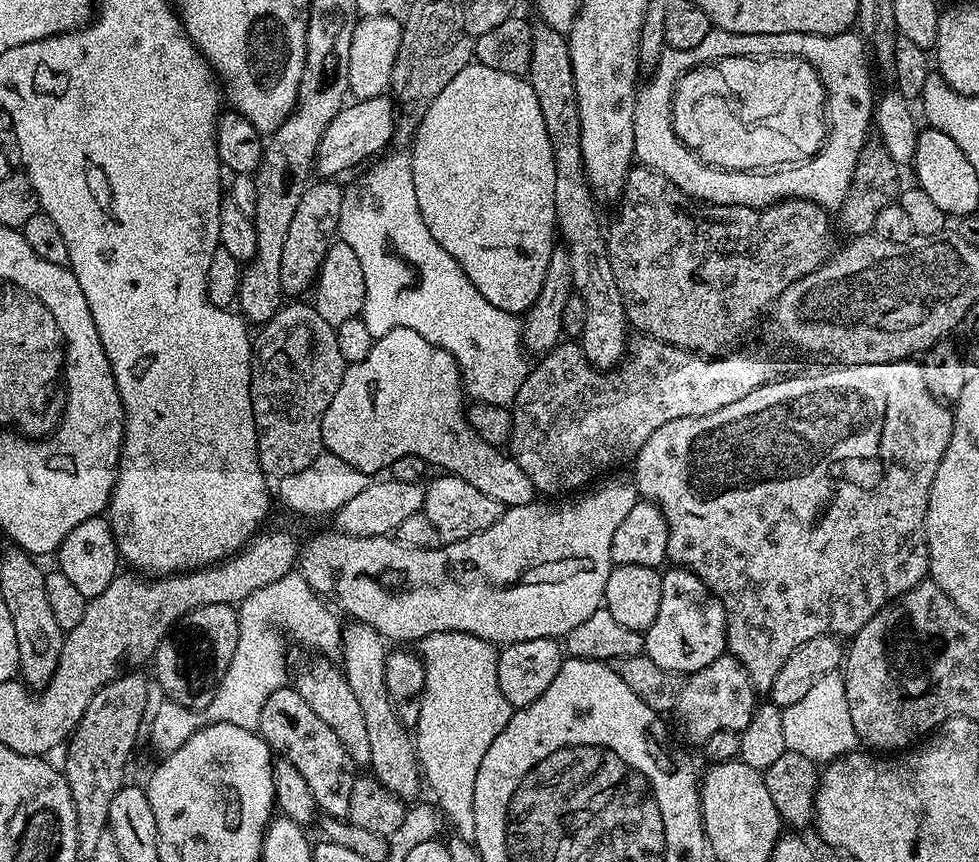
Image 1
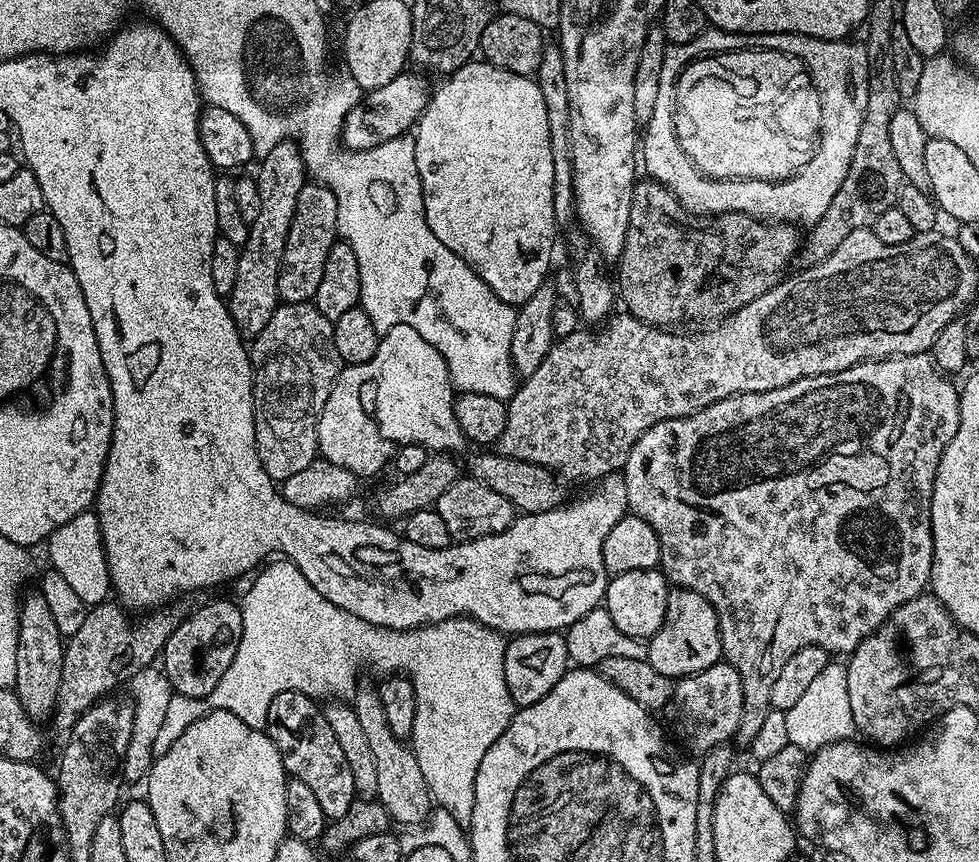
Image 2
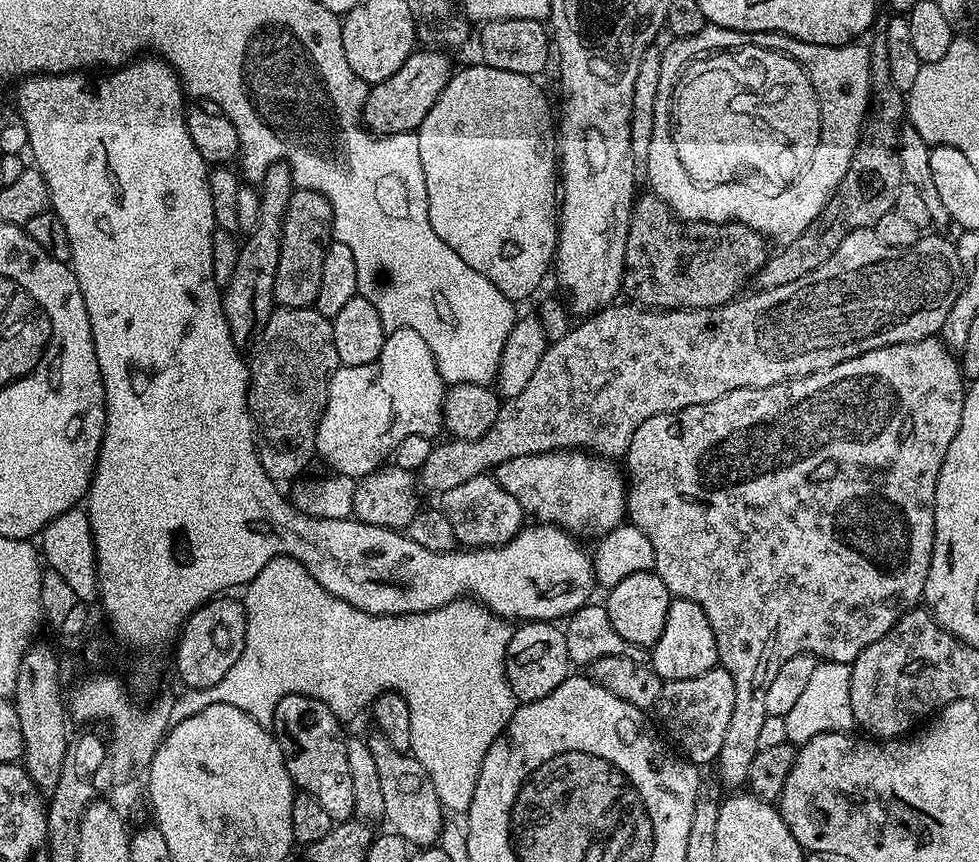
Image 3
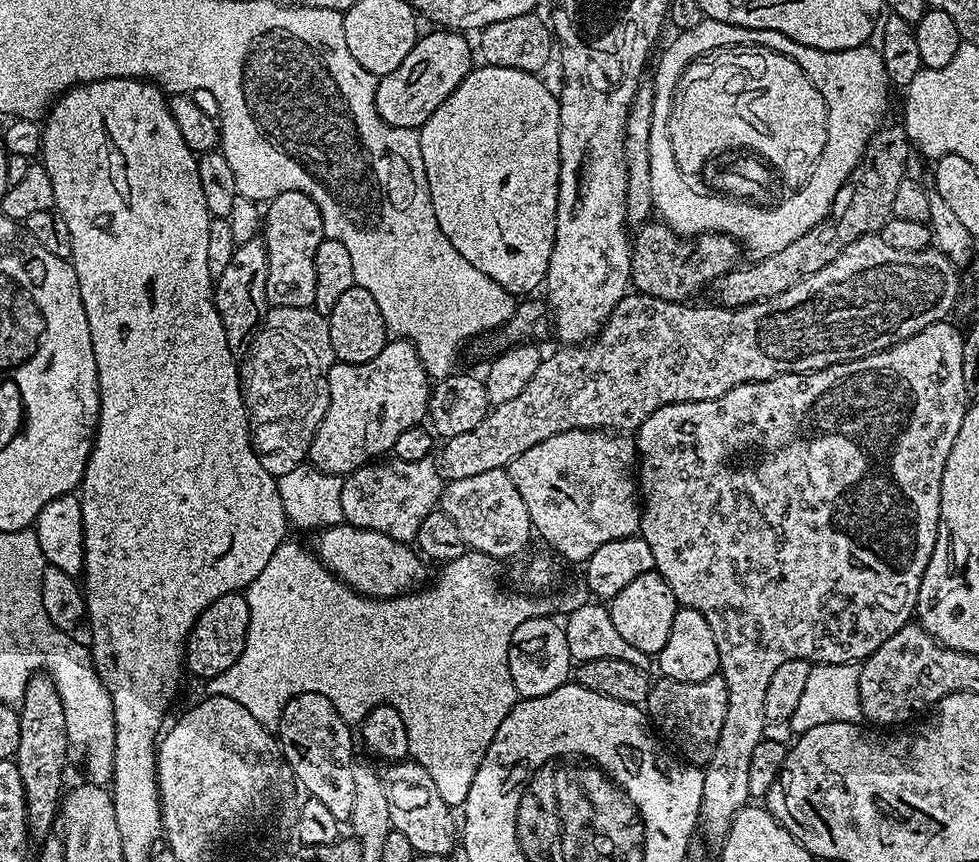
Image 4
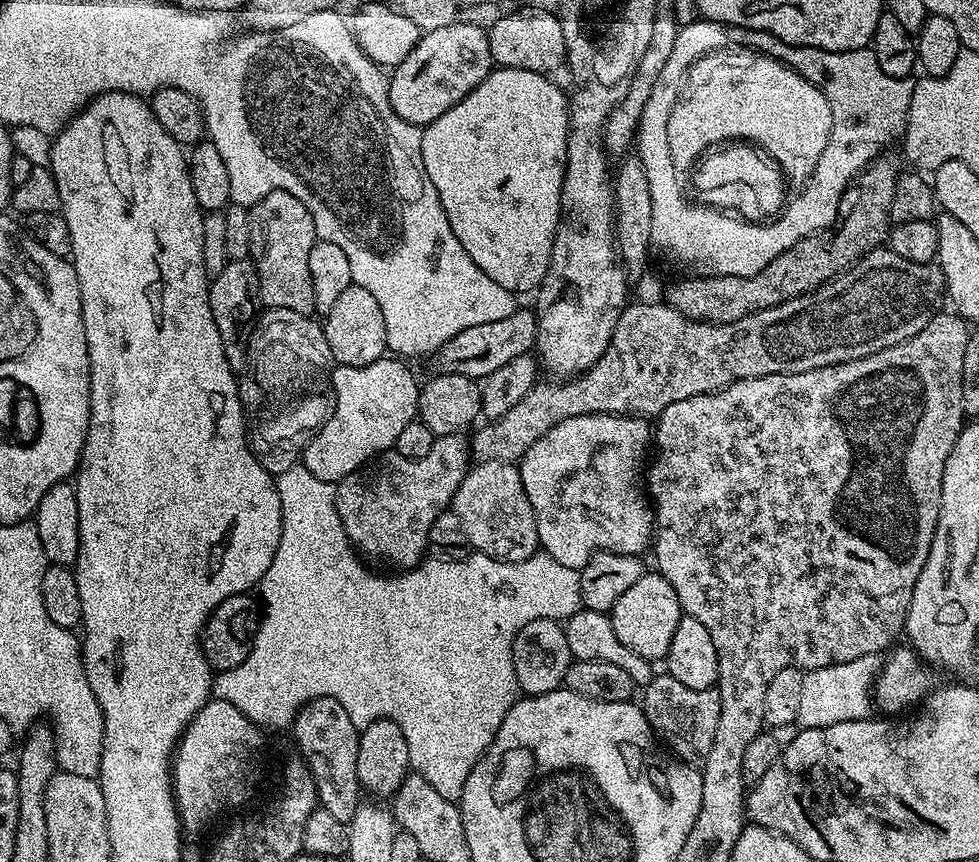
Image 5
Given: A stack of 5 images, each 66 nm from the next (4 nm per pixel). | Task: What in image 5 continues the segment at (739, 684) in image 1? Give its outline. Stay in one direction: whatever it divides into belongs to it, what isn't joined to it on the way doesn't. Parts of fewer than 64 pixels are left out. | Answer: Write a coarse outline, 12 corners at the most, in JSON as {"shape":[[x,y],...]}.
{"shape":[[656,674],[644,717],[663,747],[703,765],[718,734],[719,691]]}

